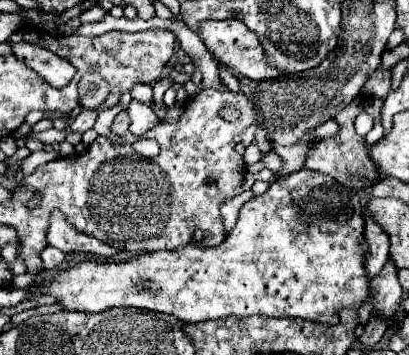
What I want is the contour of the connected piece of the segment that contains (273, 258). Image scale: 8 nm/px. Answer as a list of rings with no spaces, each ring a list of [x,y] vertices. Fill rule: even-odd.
[[[302,168],[286,178],[278,178],[270,188],[246,202],[240,210],[234,230],[216,248],[196,244],[172,252],[150,252],[128,262],[82,262],[60,272],[54,280],[34,286],[34,296],[52,294],[66,310],[102,312],[114,306],[134,306],[152,312],[172,314],[184,322],[202,322],[226,318],[230,314],[244,318],[252,314],[268,318],[304,318],[320,324],[336,324],[342,308],[358,310],[370,294],[364,258],[366,240],[362,240],[364,208],[360,198],[332,176]]]

